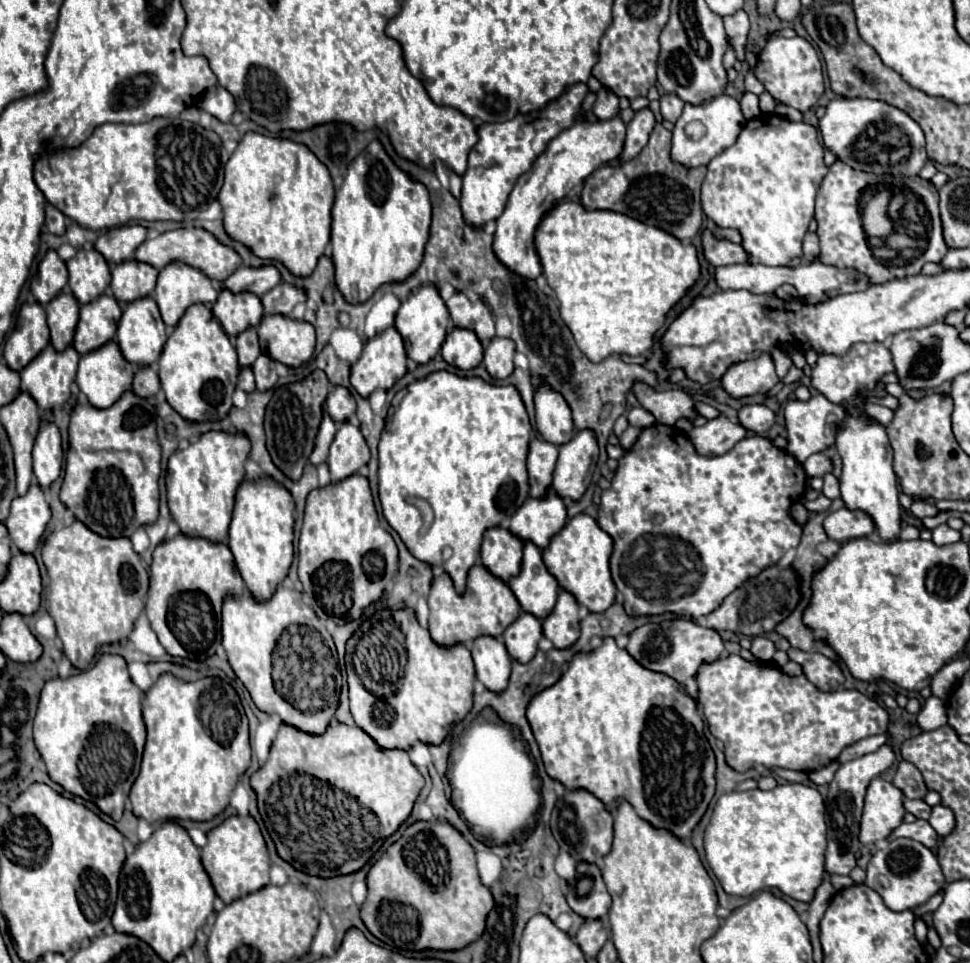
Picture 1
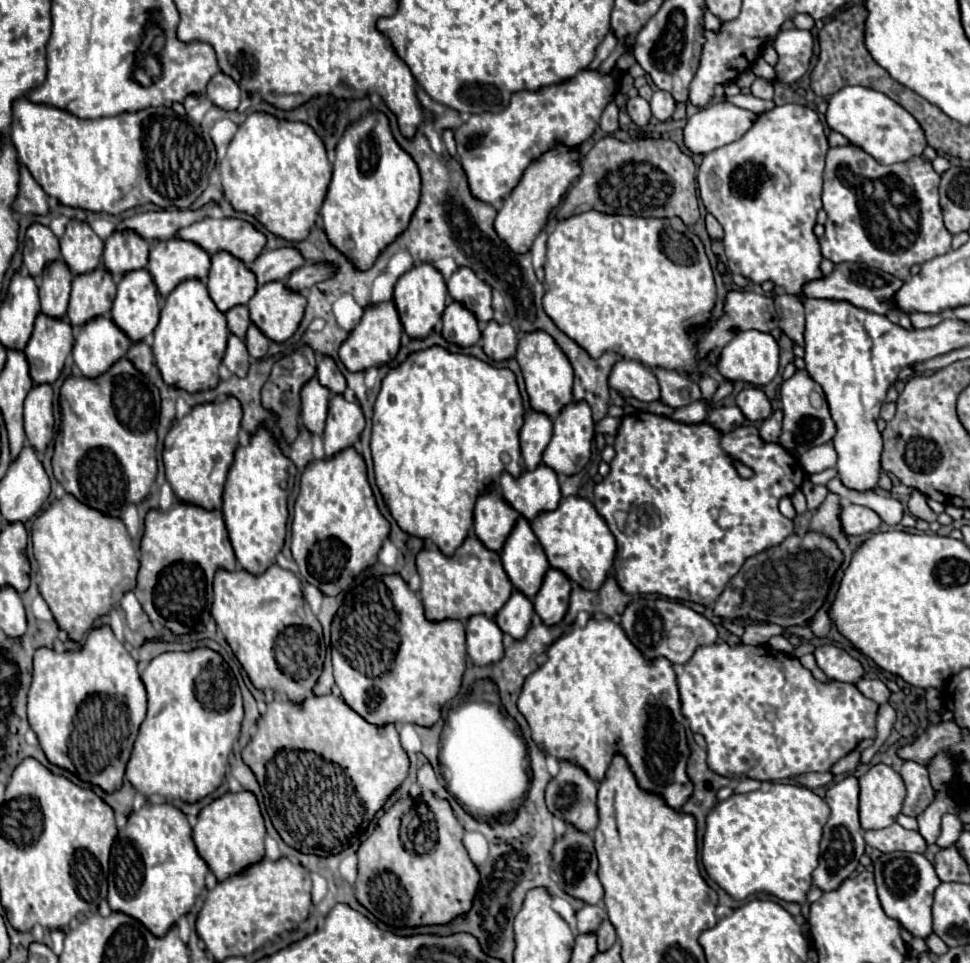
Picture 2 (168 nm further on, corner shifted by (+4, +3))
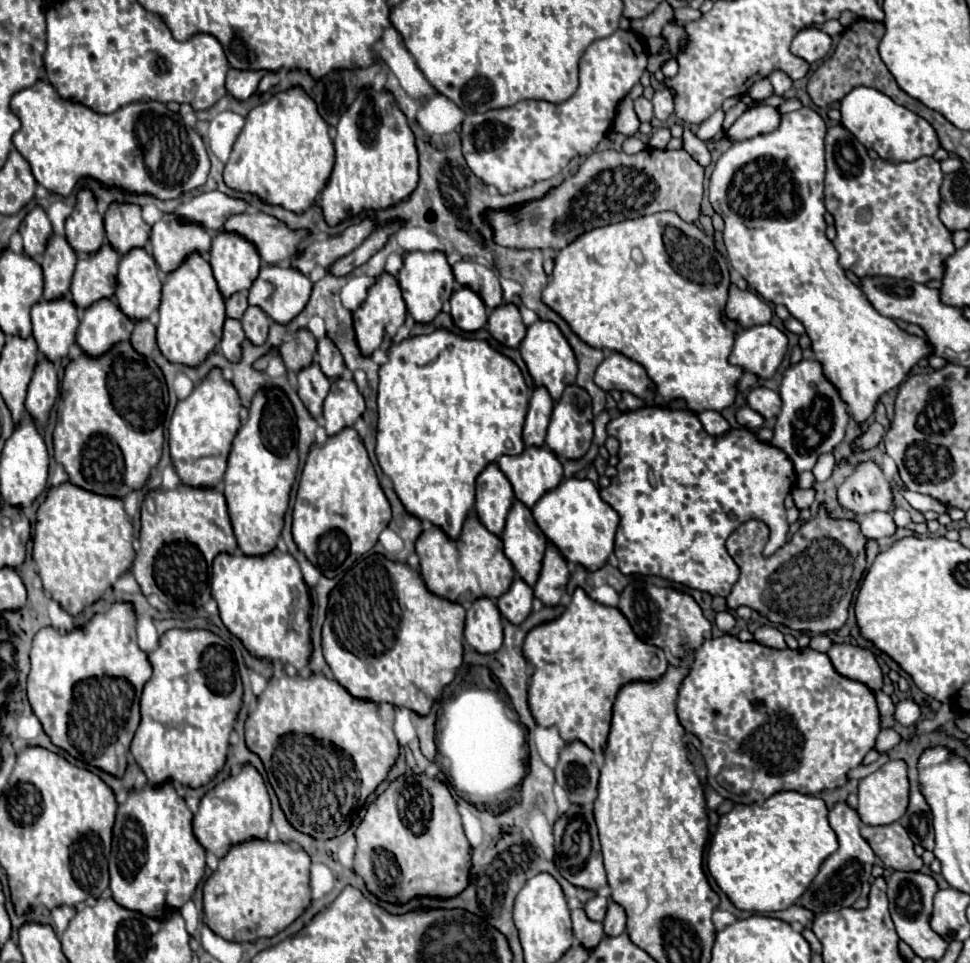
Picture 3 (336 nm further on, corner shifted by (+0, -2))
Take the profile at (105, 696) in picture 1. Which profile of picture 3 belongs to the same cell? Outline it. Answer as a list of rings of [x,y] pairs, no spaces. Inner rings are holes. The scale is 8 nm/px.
[[[112,604],[106,614],[96,614],[84,630],[58,634],[54,628],[42,628],[34,636],[30,662],[28,700],[52,744],[60,746],[86,766],[100,768],[114,778],[122,778],[128,766],[126,758],[130,742],[140,722],[140,692],[152,676],[148,656],[136,644],[136,616],[132,606]]]

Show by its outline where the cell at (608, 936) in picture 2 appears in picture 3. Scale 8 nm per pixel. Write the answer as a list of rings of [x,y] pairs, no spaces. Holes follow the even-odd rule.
[[[610,900],[610,906],[608,906],[608,914],[604,918],[604,934],[610,936],[610,938],[616,938],[620,936],[624,930],[626,930],[626,914],[622,910],[622,906],[618,906],[616,902]]]

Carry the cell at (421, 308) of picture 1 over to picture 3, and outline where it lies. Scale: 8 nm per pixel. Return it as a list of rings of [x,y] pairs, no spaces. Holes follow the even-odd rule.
[[[418,250],[408,252],[404,256],[404,264],[398,274],[398,284],[402,288],[402,296],[404,296],[408,312],[414,318],[414,322],[418,322],[418,324],[432,322],[444,310],[446,302],[450,300],[450,296],[456,288],[452,268],[446,262],[444,254],[442,252],[418,252]]]

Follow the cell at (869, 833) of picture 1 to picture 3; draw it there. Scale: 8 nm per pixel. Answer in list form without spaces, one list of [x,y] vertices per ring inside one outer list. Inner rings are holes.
[[[890,760],[876,772],[860,780],[858,786],[858,814],[868,826],[884,826],[900,820],[908,808],[908,772],[902,760]]]

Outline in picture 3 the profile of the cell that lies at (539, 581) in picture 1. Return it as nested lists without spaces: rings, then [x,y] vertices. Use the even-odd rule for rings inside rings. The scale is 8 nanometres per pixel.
[[[514,502],[510,514],[506,518],[506,528],[502,532],[504,554],[516,568],[518,576],[534,586],[542,568],[542,558],[546,552],[546,538],[538,524],[532,518],[532,512],[522,506],[522,502]]]

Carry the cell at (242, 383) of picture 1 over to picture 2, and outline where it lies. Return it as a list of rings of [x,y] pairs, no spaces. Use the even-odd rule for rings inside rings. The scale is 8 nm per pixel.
[[[230,333],[228,337],[228,345],[226,345],[222,363],[238,377],[244,377],[248,373],[248,349],[244,341],[234,333]]]

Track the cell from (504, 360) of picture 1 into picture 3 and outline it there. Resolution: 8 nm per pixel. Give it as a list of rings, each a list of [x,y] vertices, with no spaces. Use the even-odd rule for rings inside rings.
[[[500,306],[494,308],[488,316],[488,332],[498,344],[508,348],[518,348],[526,336],[526,326],[522,324],[520,312],[516,306]]]

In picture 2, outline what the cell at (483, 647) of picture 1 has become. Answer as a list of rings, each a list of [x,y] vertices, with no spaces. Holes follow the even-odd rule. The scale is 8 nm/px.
[[[482,613],[466,621],[466,645],[468,655],[476,665],[490,665],[504,657],[502,631],[492,617]]]

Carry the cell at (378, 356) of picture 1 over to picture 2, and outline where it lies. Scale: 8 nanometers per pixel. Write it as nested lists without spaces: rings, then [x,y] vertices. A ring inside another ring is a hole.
[[[394,301],[370,305],[364,309],[360,323],[348,333],[346,341],[340,345],[340,359],[348,367],[348,371],[364,371],[368,367],[380,367],[392,361],[394,355],[398,353],[402,331],[404,329],[402,329]]]

